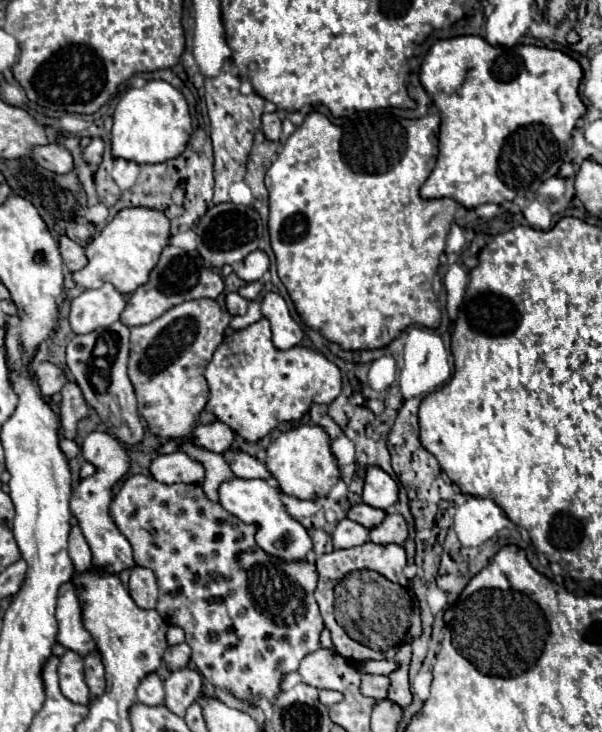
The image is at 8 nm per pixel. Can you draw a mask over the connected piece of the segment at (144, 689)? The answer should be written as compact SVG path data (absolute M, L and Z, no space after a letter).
M148 674L138 686L138 702L146 706L162 706L164 704L164 688L162 680L156 674Z

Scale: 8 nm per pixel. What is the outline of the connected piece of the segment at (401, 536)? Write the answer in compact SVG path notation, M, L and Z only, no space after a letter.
M388 514L380 526L370 530L370 540L380 546L404 544L406 538L408 538L408 526L406 520L398 514Z

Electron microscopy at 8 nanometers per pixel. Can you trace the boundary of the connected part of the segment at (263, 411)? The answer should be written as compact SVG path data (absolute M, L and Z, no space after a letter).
M266 318L226 334L206 366L204 378L210 390L204 410L228 424L246 442L262 440L280 422L300 420L312 404L330 404L340 394L340 368L306 346L278 350L272 344Z

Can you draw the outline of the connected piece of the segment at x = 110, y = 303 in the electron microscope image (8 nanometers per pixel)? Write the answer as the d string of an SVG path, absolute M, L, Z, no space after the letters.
M106 282L98 290L84 290L70 306L70 326L76 334L88 334L96 328L110 326L120 320L122 308L126 308L124 296Z

